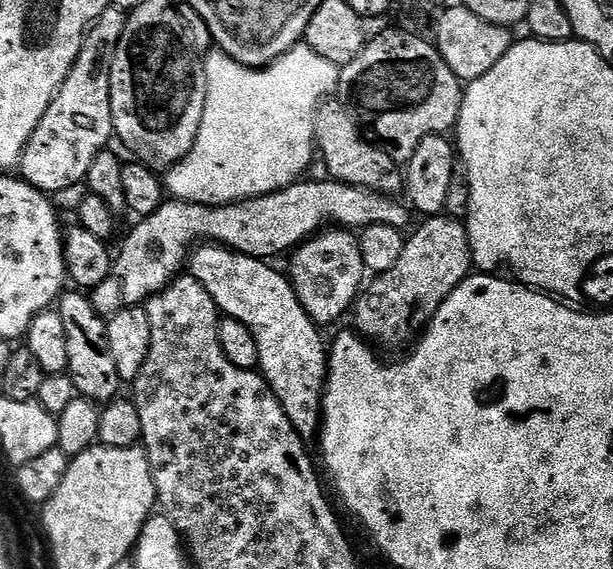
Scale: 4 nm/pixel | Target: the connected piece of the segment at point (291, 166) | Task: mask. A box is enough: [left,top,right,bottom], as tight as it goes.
[164,43,341,205]

